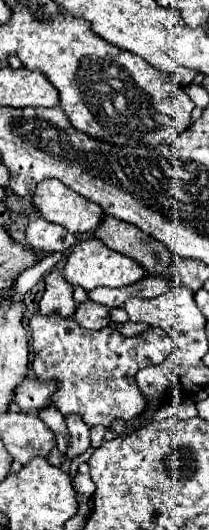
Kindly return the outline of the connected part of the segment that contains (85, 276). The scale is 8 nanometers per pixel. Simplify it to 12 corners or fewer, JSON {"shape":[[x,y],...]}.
{"shape":[[100,239],[76,243],[64,277],[84,291],[126,287],[142,265]]}

